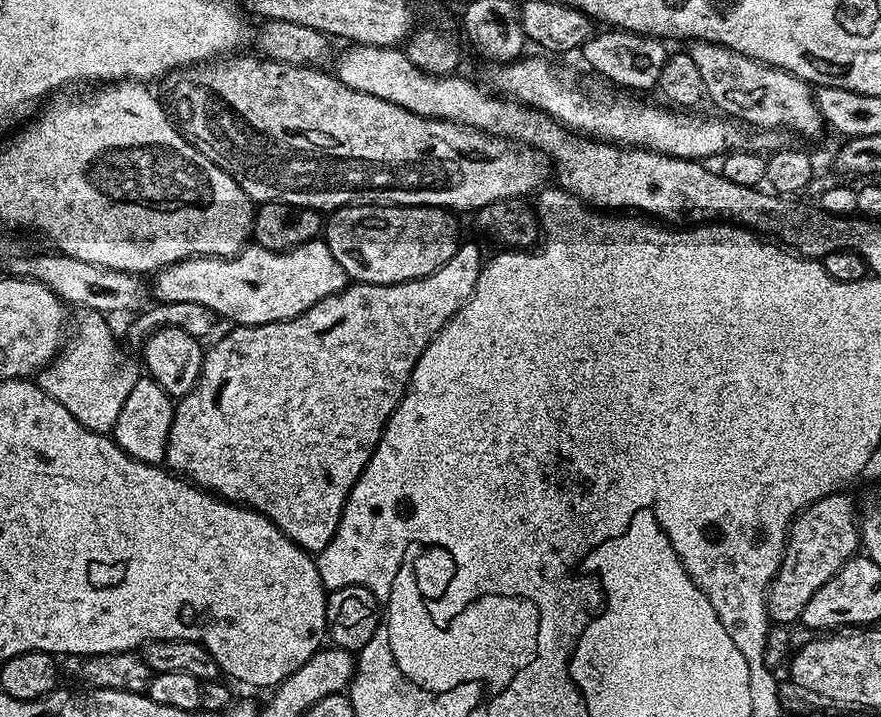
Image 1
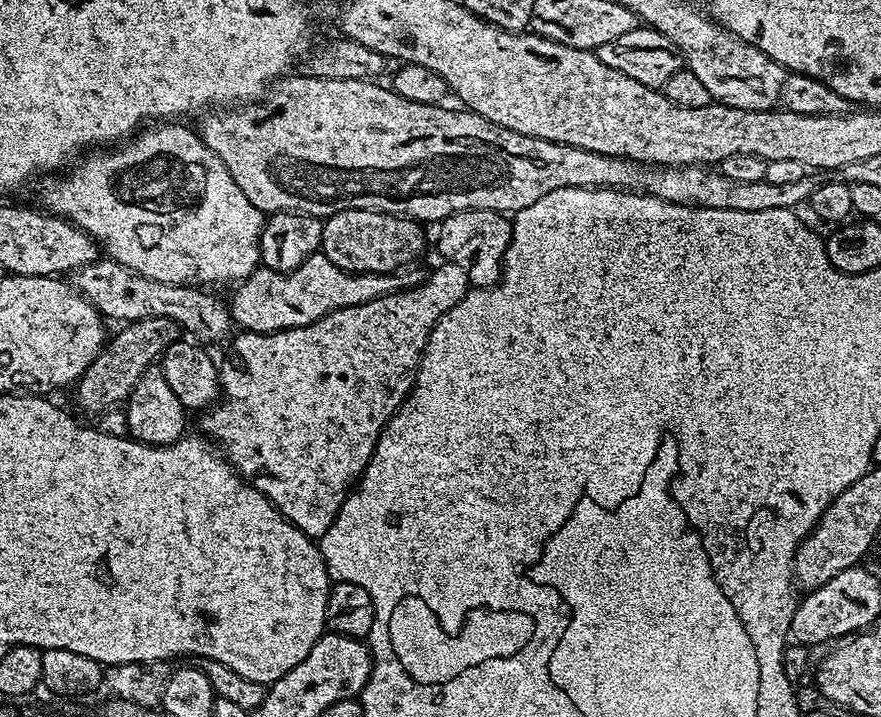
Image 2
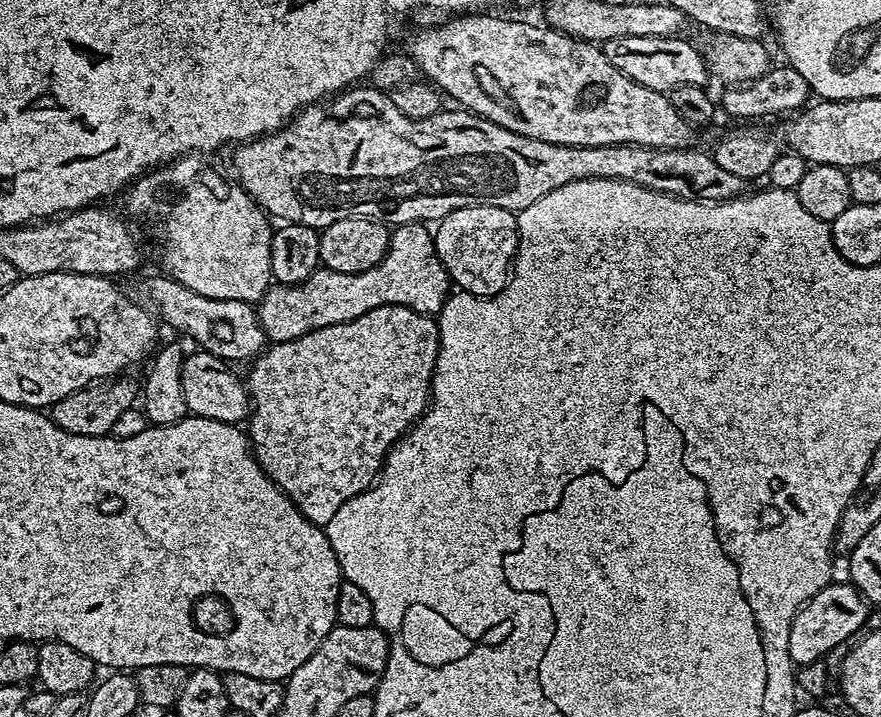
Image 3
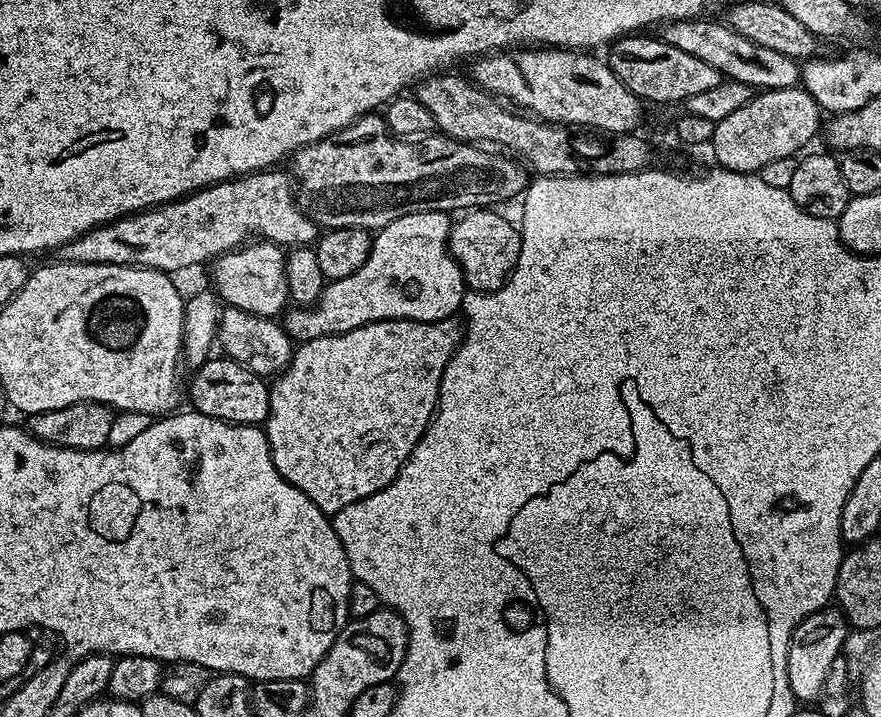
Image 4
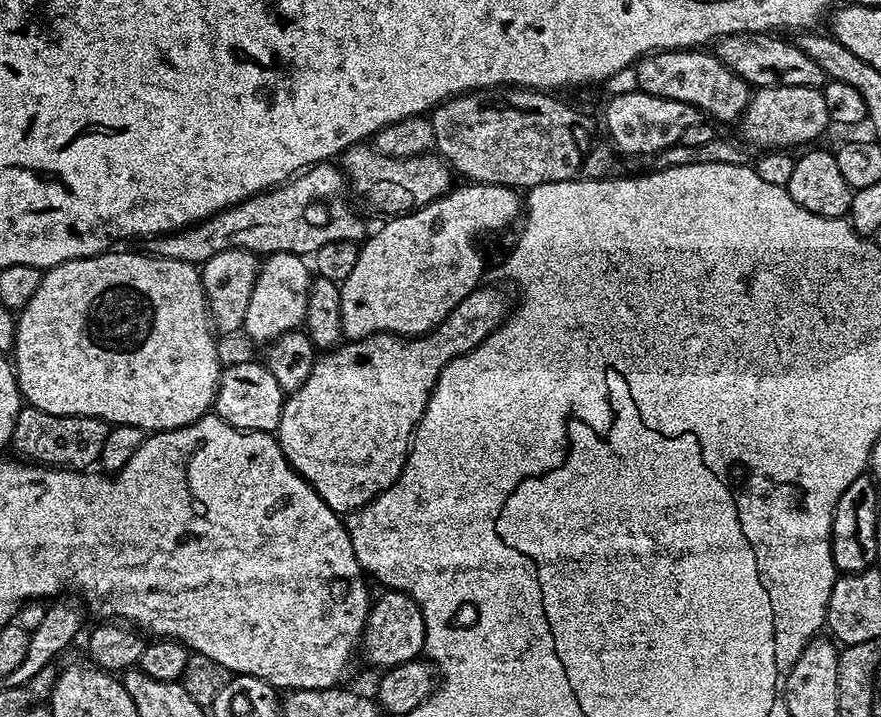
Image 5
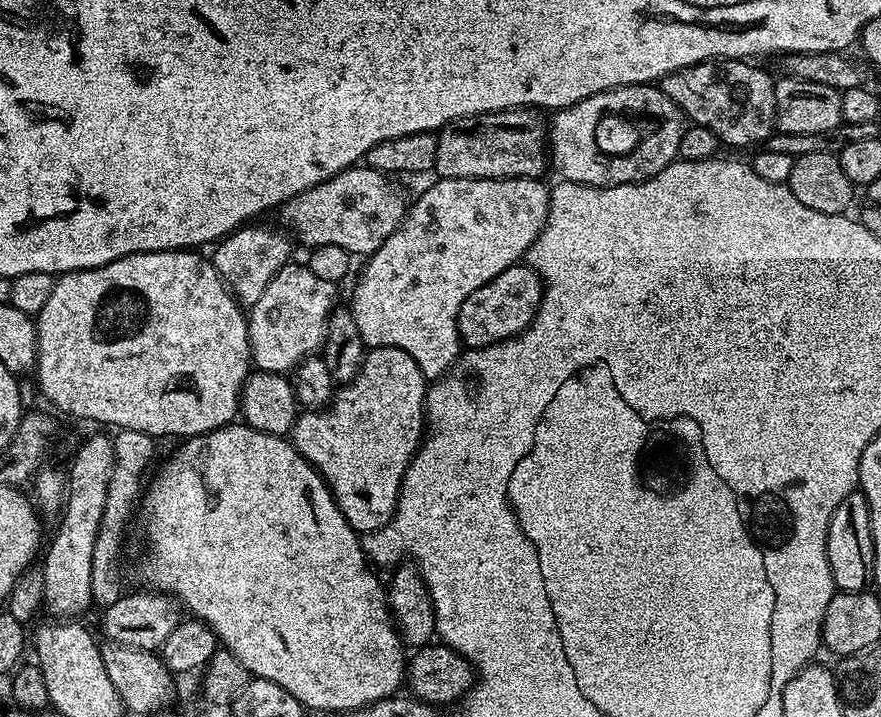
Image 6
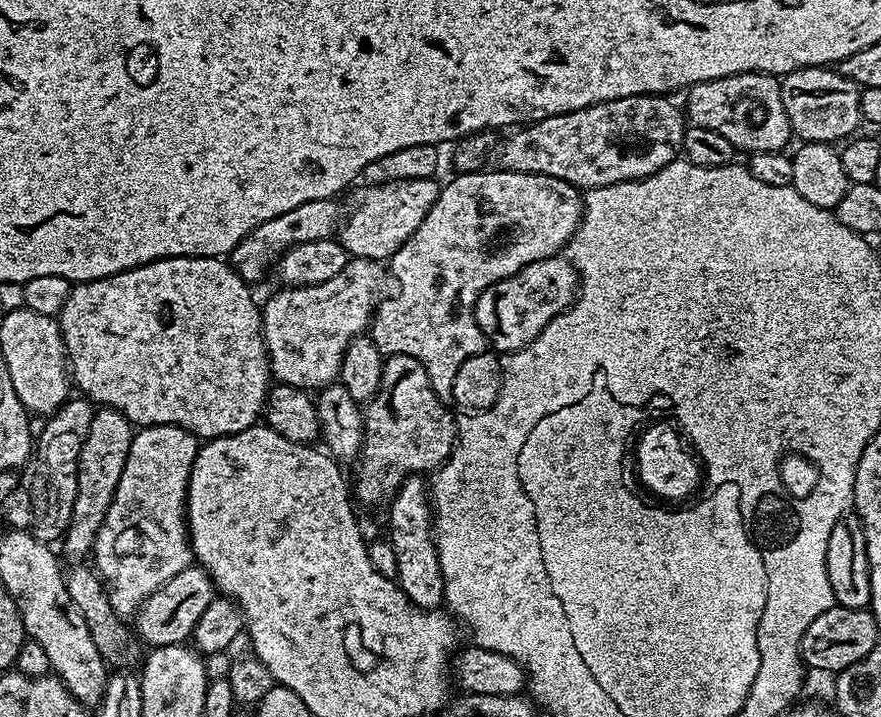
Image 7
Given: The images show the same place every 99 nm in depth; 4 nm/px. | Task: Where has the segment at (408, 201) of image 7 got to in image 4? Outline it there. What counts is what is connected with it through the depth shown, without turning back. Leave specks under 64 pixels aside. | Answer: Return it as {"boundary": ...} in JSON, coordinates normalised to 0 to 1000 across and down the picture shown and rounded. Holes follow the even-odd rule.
{"boundary":[[[296,237],[284,240],[280,245],[269,245],[252,251],[238,262],[229,262],[216,273],[184,285],[176,290],[165,290],[149,301],[137,301],[124,312],[111,315],[66,347],[69,364],[78,368],[133,368],[149,374],[174,374],[180,379],[201,382],[212,374],[235,370],[247,357],[271,346],[287,332],[308,335],[319,343],[354,343],[361,333],[361,314],[338,283],[338,268],[334,251],[326,238]]]}

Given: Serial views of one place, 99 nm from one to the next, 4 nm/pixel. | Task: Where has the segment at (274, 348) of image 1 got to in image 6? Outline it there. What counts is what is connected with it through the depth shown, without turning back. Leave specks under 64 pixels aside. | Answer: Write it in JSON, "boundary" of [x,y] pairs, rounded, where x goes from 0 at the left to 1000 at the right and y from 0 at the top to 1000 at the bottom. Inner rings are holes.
{"boundary":[[[591,365],[570,377],[570,382],[552,393],[552,399],[543,399],[543,404],[538,404],[538,410],[524,421],[522,437],[518,439],[518,457],[522,462],[526,484],[531,488],[551,485],[557,480],[569,480],[571,474],[580,474],[589,463],[596,463],[613,430],[617,397],[606,375]],[[455,485],[414,490],[406,522],[393,538],[380,543],[377,562],[367,572],[345,572],[331,593],[329,616],[356,649],[381,696],[384,711],[406,745],[438,734],[449,715],[454,674],[484,603],[484,531],[474,505]]]}

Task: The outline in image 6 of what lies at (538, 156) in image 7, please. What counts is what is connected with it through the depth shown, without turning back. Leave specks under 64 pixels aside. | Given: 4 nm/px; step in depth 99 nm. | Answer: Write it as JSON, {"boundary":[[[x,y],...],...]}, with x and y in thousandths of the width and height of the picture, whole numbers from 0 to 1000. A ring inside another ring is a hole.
{"boundary":[[[707,117],[700,123],[694,123],[687,128],[674,131],[670,137],[665,137],[661,142],[649,145],[646,151],[637,151],[630,158],[631,162],[621,174],[622,187],[621,211],[624,213],[624,229],[636,244],[637,252],[646,257],[664,257],[665,259],[674,259],[675,262],[696,262],[697,259],[706,259],[707,257],[725,257],[729,251],[737,251],[739,245],[746,245],[751,237],[756,237],[758,229],[764,227],[771,219],[770,198],[774,192],[779,177],[779,163],[770,148],[765,148],[765,142],[760,142],[760,137],[756,137],[756,131],[745,117]]]}

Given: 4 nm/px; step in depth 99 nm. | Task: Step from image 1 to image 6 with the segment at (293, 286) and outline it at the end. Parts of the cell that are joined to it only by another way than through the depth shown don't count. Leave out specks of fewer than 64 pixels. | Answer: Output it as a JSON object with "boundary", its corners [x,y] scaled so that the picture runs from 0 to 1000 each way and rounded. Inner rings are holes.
{"boundary":[[[597,245],[579,248],[578,251],[496,250],[495,257],[488,258],[473,279],[469,278],[463,300],[459,303],[459,308],[452,315],[452,321],[447,326],[443,326],[443,332],[438,332],[438,338],[434,338],[434,343],[429,343],[429,349],[423,357],[417,358],[412,364],[413,375],[410,377],[409,386],[404,391],[404,403],[400,407],[397,428],[406,449],[406,466],[411,466],[413,481],[419,487],[455,485],[461,488],[465,494],[465,499],[470,499],[470,505],[474,505],[482,531],[494,533],[505,523],[512,515],[509,512],[512,508],[514,512],[519,506],[524,491],[522,462],[518,457],[518,439],[522,437],[524,421],[529,421],[529,416],[533,416],[533,410],[538,410],[538,404],[543,404],[543,399],[552,399],[552,393],[565,388],[565,382],[570,382],[570,377],[591,367],[598,358],[602,343],[617,318],[617,312],[622,307],[622,282],[624,278],[623,258],[617,258],[617,254],[616,250]]]}

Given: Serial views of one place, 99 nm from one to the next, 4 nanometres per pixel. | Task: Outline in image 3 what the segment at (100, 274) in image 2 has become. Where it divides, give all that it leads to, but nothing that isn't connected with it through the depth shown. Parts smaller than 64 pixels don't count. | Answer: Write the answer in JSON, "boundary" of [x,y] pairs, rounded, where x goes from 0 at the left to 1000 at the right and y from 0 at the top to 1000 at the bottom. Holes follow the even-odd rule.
{"boundary":[[[190,382],[180,384],[168,385],[160,393],[162,423],[185,450],[187,446],[193,456],[210,463],[222,478],[219,481],[260,505],[269,505],[268,502],[285,505],[301,490],[300,456],[295,453],[292,431],[283,420],[234,416],[234,410],[220,410],[220,404],[207,399]]]}

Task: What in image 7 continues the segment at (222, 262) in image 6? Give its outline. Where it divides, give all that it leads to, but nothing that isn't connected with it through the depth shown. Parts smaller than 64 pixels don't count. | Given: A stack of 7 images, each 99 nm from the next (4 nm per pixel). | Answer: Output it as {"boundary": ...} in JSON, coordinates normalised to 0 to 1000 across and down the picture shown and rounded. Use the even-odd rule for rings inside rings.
{"boundary":[[[380,278],[358,279],[347,282],[334,293],[325,293],[325,298],[316,298],[306,304],[306,310],[297,310],[266,349],[261,353],[263,375],[278,391],[283,399],[291,399],[291,395],[303,382],[310,378],[311,370],[317,364],[327,347],[338,343],[343,338],[356,338],[358,335],[370,335],[380,331],[384,324],[384,301],[381,307]]]}

